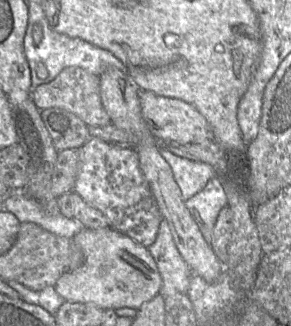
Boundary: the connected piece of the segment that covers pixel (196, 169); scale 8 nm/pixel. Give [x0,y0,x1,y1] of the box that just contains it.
[160,146,217,203]

